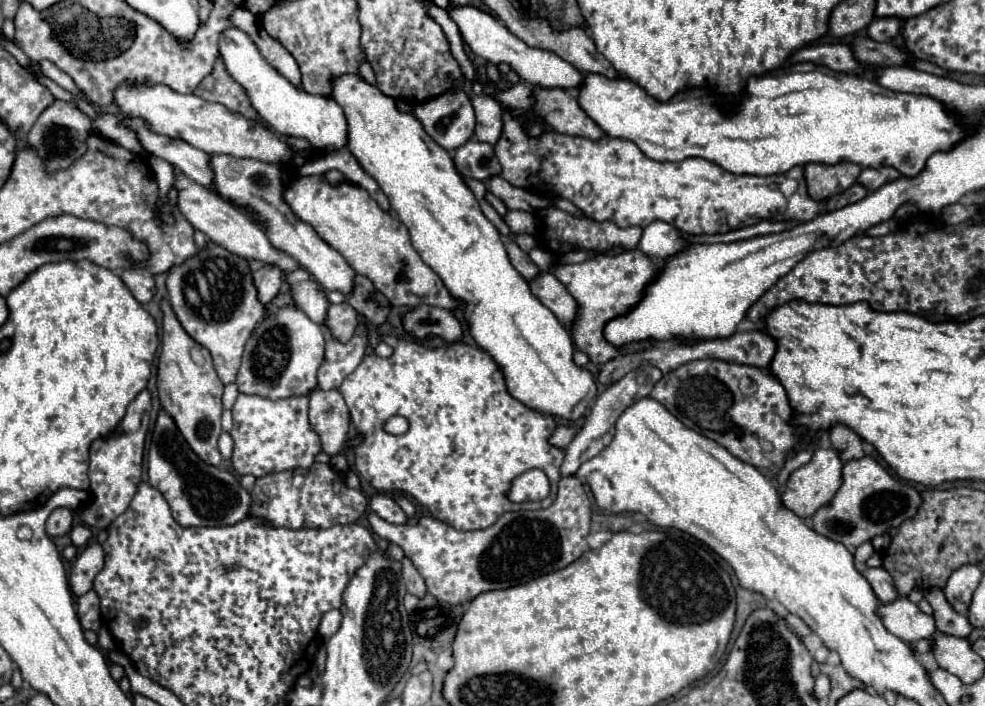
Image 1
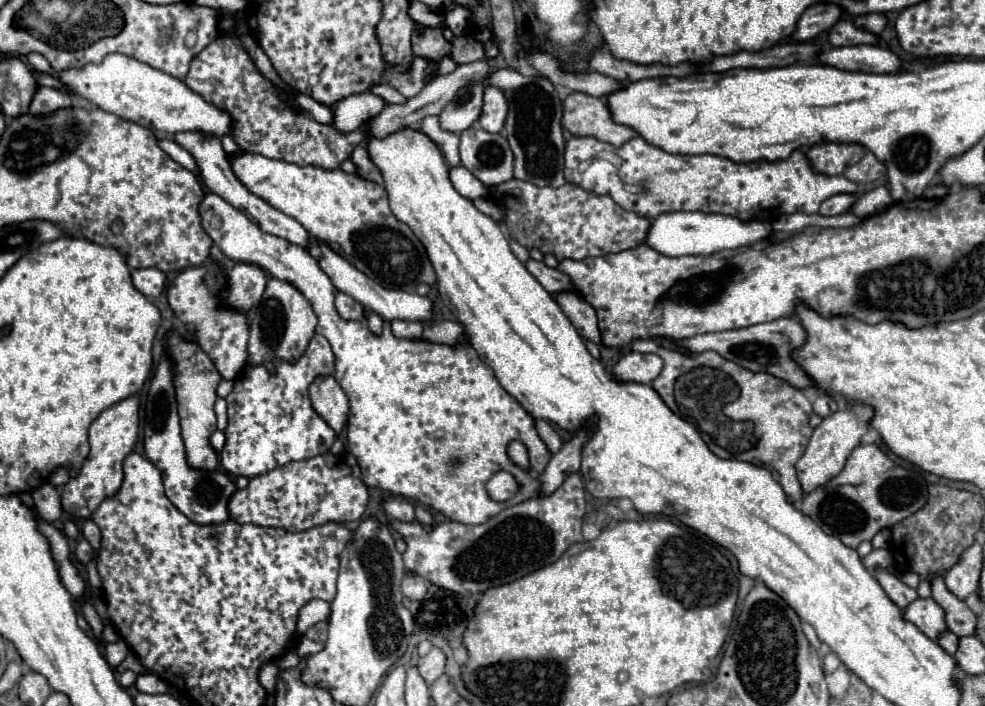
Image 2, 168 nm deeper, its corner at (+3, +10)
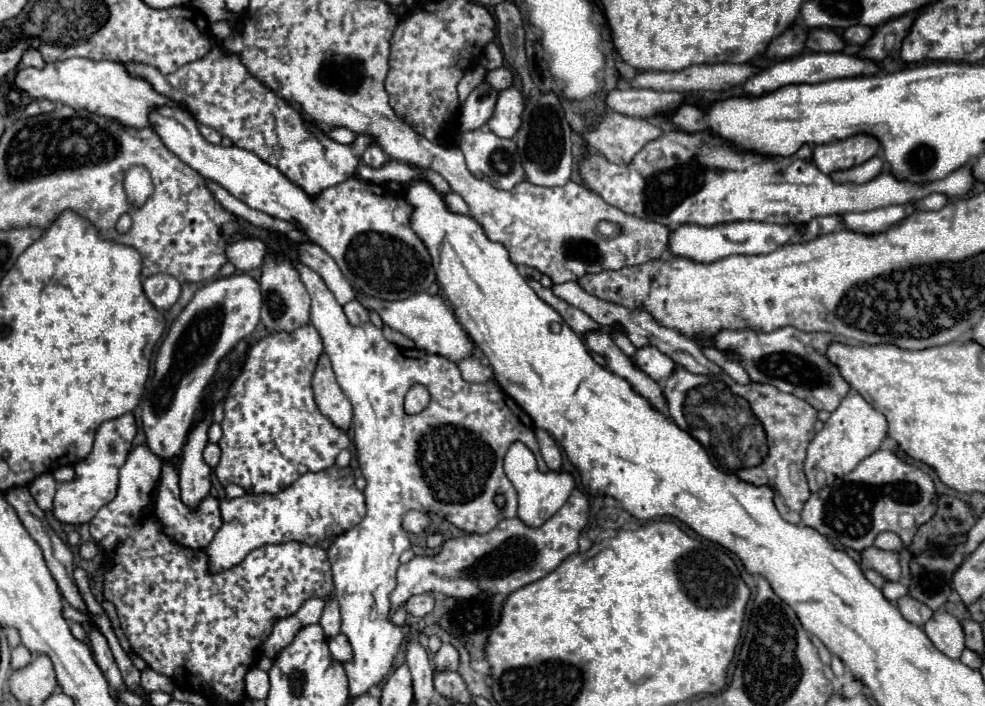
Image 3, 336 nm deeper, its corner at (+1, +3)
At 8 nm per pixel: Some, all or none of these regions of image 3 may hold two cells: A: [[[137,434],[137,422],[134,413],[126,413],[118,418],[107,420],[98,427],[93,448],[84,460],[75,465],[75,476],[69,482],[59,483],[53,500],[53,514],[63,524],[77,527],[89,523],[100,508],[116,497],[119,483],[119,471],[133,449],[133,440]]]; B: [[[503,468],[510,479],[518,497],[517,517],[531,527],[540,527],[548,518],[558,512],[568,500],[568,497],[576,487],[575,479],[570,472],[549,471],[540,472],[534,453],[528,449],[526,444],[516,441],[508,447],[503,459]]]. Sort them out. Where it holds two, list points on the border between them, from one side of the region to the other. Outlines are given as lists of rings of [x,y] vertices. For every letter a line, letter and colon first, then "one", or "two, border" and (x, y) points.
A: one
B: one

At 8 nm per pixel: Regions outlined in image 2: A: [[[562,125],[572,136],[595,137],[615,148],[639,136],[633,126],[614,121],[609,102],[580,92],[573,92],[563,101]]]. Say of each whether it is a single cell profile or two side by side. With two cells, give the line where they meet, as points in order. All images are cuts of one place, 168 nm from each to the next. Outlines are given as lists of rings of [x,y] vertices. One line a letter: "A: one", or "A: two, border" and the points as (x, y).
A: one

